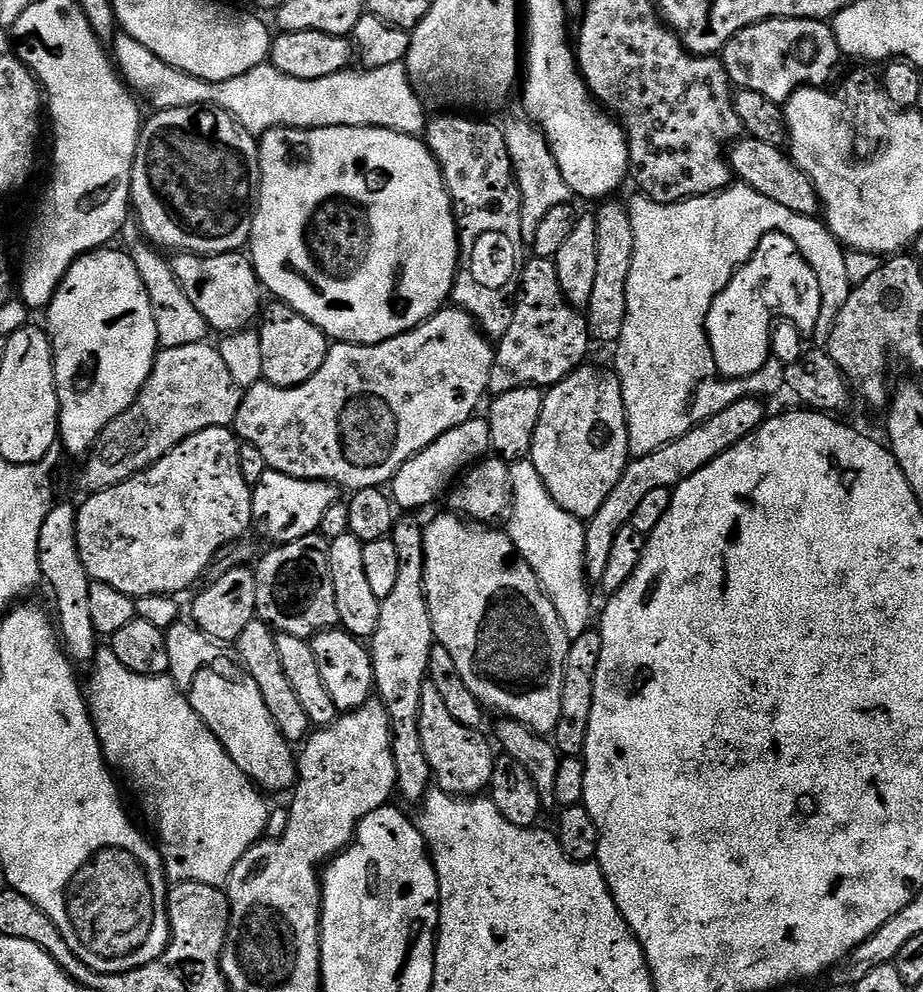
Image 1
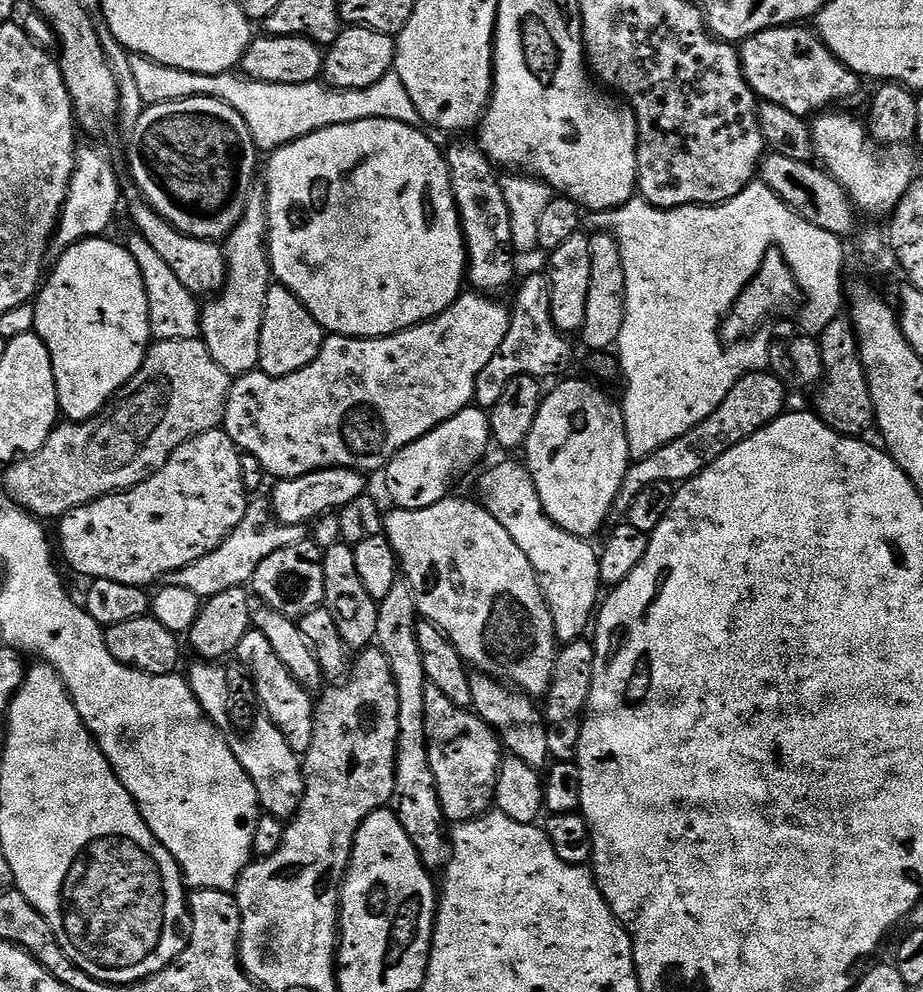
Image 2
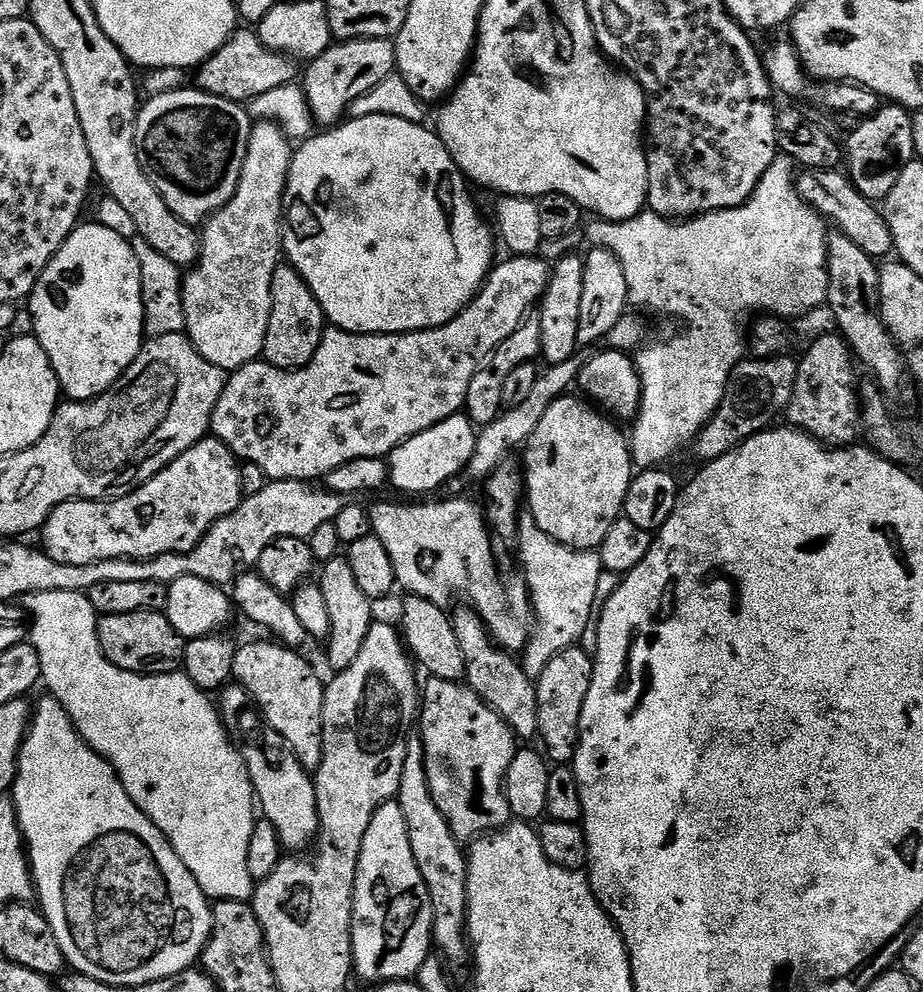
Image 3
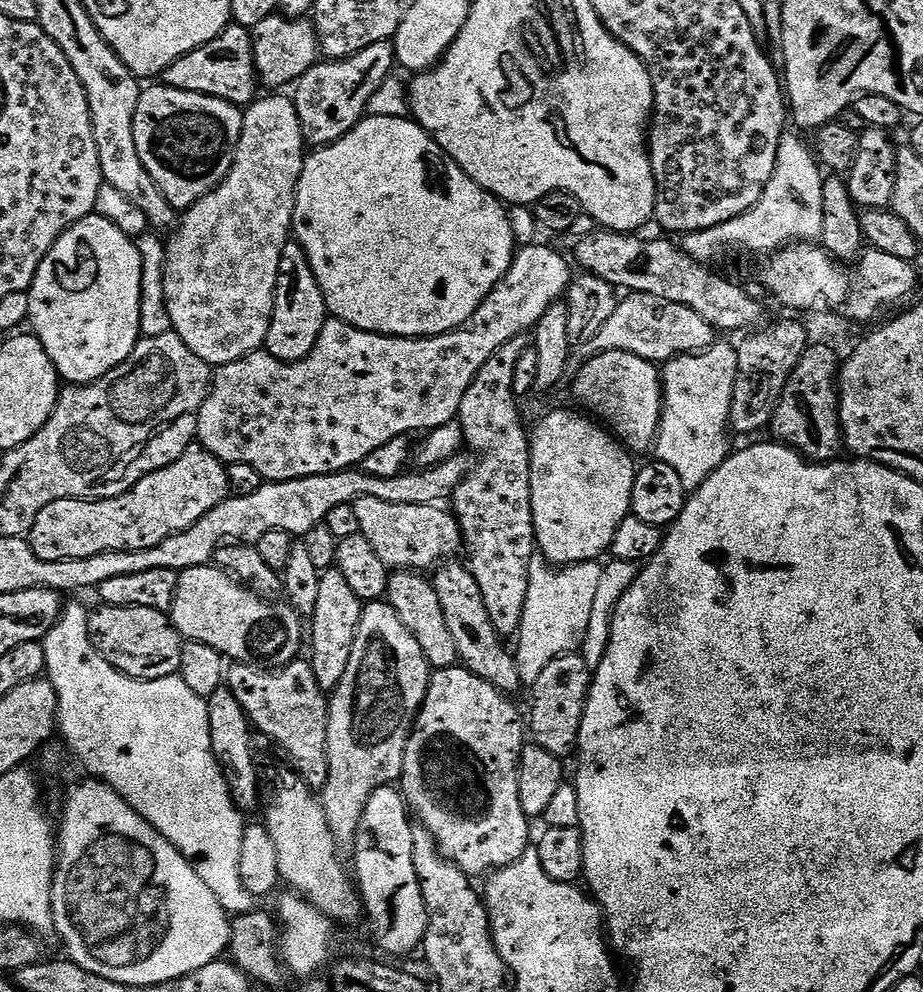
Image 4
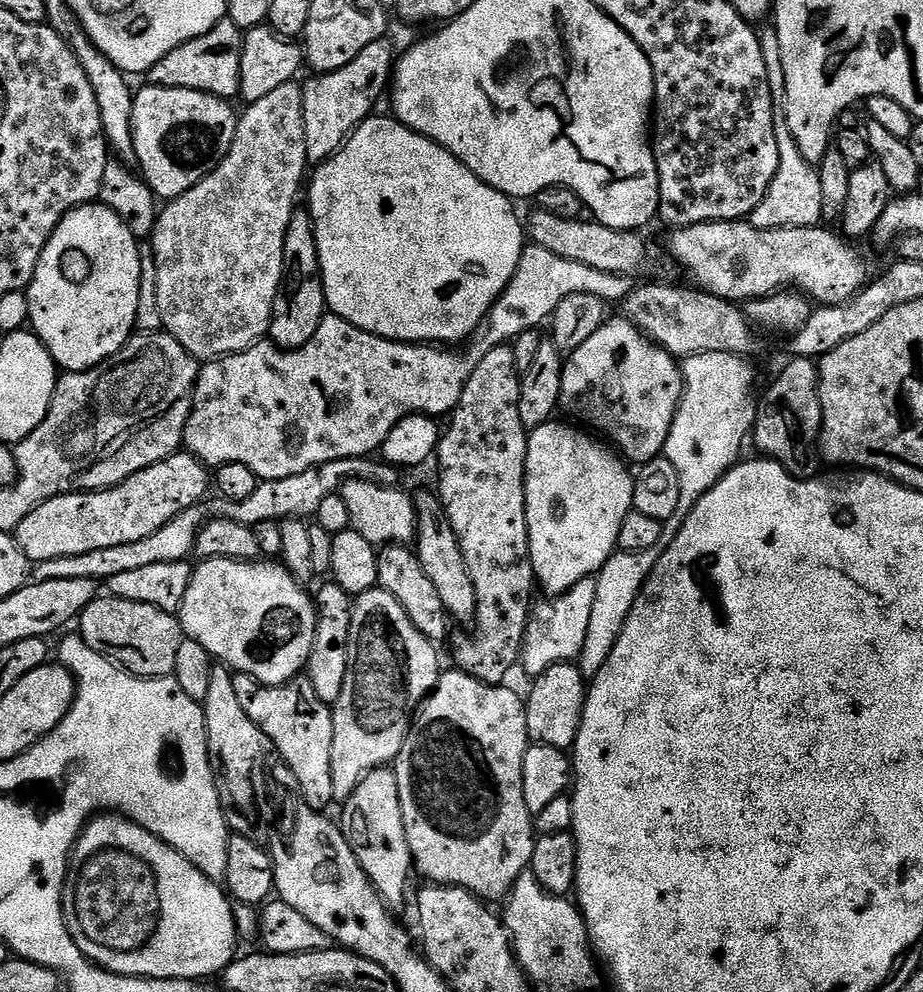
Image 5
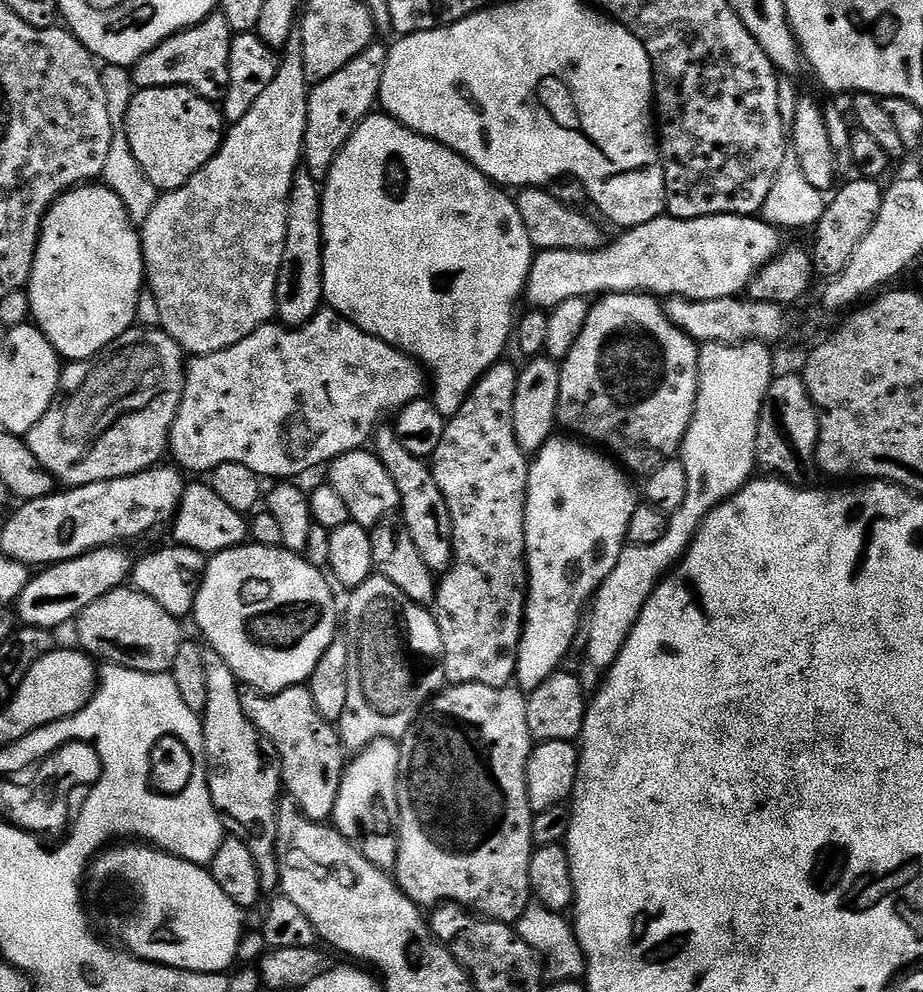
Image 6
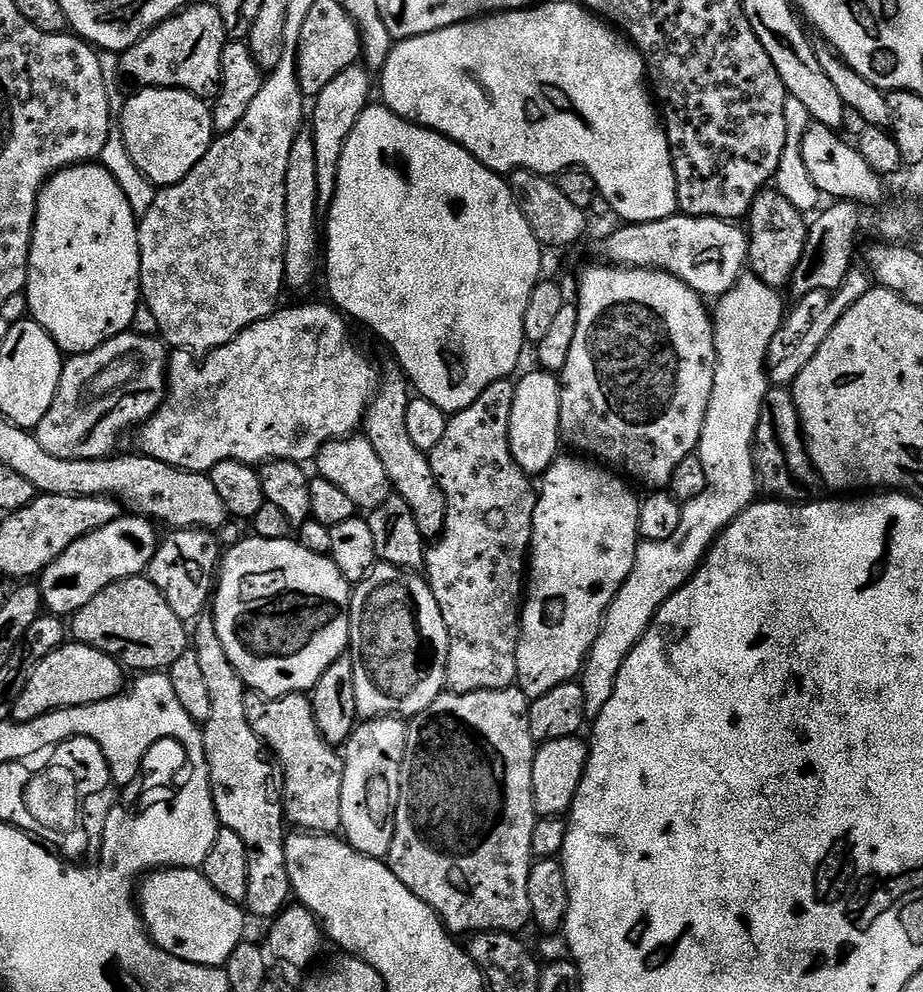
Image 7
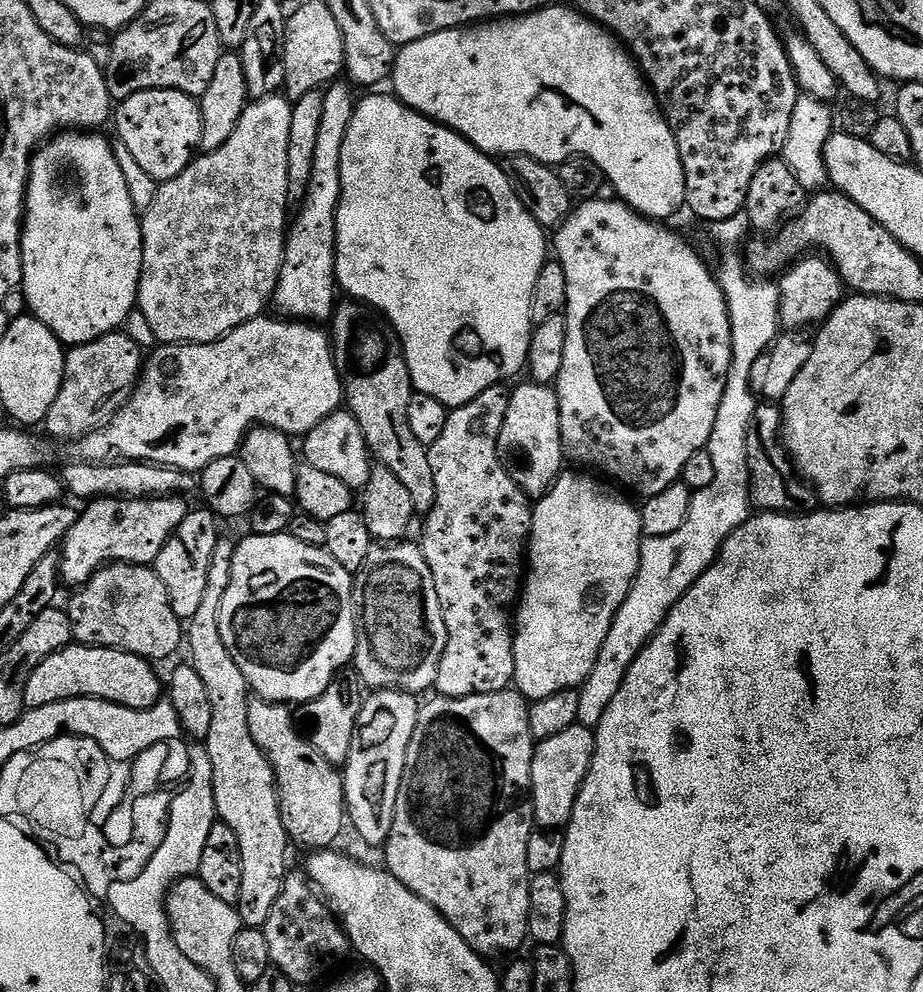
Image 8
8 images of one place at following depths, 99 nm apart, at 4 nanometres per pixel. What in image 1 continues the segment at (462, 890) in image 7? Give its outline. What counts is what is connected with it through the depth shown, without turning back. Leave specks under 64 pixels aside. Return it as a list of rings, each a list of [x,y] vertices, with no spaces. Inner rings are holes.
[[[427,682],[422,686],[418,730],[422,734],[422,750],[426,750],[426,762],[430,762],[434,784],[439,791],[453,798],[472,798],[487,789],[494,770],[493,745],[490,740],[488,745],[487,738],[479,736],[481,733],[477,729],[462,726],[462,722],[454,722],[438,689]]]

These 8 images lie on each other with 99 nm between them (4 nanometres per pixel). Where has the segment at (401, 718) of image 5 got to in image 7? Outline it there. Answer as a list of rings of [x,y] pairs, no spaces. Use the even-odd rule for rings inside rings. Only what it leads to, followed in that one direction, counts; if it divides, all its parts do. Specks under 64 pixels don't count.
[[[378,562],[366,574],[366,578],[355,585],[352,590],[352,601],[350,602],[350,638],[348,646],[354,666],[354,702],[356,703],[356,714],[360,718],[375,718],[378,716],[395,716],[397,718],[411,718],[433,704],[445,691],[446,670],[448,669],[448,647],[450,638],[446,630],[446,622],[442,622],[442,610],[438,610],[438,602],[430,590],[427,579],[419,571],[399,568],[393,564]]]

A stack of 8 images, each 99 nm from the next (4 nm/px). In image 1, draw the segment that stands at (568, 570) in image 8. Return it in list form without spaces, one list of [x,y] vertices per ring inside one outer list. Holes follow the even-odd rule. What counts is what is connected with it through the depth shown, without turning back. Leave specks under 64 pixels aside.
[[[588,367],[575,368],[565,380],[547,389],[530,453],[550,498],[566,514],[585,522],[598,514],[610,490],[618,486],[630,459],[620,378],[615,371]]]

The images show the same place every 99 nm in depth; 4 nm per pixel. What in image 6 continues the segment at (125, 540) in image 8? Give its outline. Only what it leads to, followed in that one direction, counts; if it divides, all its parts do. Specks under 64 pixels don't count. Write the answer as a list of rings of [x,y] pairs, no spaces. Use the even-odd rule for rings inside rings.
[[[120,546],[95,548],[73,560],[63,560],[61,564],[53,564],[37,571],[40,573],[37,576],[35,573],[29,579],[14,605],[19,623],[29,628],[49,630],[57,630],[63,624],[71,625],[82,614],[82,610],[86,610],[86,606],[98,602],[98,598],[121,587],[131,577],[134,560],[122,549]]]

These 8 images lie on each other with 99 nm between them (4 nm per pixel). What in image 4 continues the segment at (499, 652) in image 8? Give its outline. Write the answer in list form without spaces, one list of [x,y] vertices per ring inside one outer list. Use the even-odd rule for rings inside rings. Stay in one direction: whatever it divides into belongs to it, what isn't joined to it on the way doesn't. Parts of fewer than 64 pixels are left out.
[[[527,335],[510,338],[506,346],[498,346],[498,350],[490,354],[486,366],[482,366],[474,382],[470,382],[462,398],[458,421],[467,451],[475,460],[450,501],[456,521],[460,523],[466,552],[468,548],[468,569],[478,582],[478,590],[482,590],[490,622],[494,622],[502,638],[515,637],[520,630],[522,610],[526,610],[530,566],[537,551],[530,486],[532,445],[529,429],[524,429],[520,421],[514,390],[514,366],[518,366],[518,358],[529,346]]]

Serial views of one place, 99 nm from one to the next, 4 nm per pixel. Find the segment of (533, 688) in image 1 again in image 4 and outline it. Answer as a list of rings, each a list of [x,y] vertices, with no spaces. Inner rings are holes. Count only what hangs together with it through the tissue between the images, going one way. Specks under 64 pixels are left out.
[[[358,498],[352,504],[352,509],[358,518],[360,535],[366,538],[366,542],[370,542],[370,546],[374,546],[378,558],[382,558],[382,562],[389,570],[432,570],[441,562],[455,557],[456,551],[461,551],[460,523],[447,507],[434,504],[398,506],[398,502],[382,502],[379,498]]]

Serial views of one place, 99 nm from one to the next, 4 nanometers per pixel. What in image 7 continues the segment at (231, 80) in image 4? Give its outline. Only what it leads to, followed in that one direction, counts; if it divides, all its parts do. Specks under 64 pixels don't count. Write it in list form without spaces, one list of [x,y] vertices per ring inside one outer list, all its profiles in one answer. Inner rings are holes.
[[[215,3],[196,4],[176,13],[150,30],[120,57],[120,74],[140,88],[180,88],[201,98],[215,98],[220,92],[220,63],[226,43],[222,14]]]

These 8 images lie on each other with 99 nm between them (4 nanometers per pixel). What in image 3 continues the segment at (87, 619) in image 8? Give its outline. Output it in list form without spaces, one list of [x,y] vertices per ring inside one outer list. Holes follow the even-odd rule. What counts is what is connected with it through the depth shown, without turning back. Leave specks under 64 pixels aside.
[[[164,612],[100,616],[96,622],[96,629],[102,654],[106,654],[106,658],[122,670],[141,674],[159,674],[177,671],[183,665],[186,641],[178,634],[178,630],[174,630],[174,626],[168,621]]]

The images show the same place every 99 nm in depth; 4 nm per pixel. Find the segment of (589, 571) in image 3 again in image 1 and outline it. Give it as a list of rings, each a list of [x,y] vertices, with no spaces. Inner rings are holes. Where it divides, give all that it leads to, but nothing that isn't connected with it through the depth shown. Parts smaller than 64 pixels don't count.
[[[525,458],[523,460],[511,461],[508,473],[510,474],[510,482],[512,483],[512,507],[506,517],[506,531],[508,537],[514,542],[516,553],[527,562],[530,566],[530,570],[534,570],[538,582],[544,588],[544,595],[550,598],[550,602],[554,602],[554,610],[558,610],[558,618],[562,618],[562,626],[566,630],[569,641],[577,640],[581,634],[589,631],[594,624],[594,612],[592,616],[592,592],[588,589],[588,587],[590,587],[590,581],[584,569],[584,555],[586,554],[586,534],[584,533],[585,521],[574,518],[574,514],[566,514],[566,510],[562,510],[562,506],[558,506],[558,502],[554,502],[554,498],[550,498],[550,490],[546,490],[546,486],[542,482],[538,470],[532,465],[531,459]]]

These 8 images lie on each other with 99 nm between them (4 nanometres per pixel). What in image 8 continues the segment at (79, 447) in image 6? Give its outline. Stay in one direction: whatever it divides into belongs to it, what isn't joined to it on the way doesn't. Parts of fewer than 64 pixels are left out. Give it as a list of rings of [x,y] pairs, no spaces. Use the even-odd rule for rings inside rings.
[[[117,330],[98,338],[89,344],[77,344],[64,357],[64,381],[58,390],[58,398],[54,398],[50,410],[46,414],[42,428],[56,440],[64,440],[67,436],[79,438],[90,432],[97,432],[104,424],[114,418],[114,414],[132,396],[132,391],[140,383],[140,373],[144,367],[145,357],[142,350],[123,331]]]

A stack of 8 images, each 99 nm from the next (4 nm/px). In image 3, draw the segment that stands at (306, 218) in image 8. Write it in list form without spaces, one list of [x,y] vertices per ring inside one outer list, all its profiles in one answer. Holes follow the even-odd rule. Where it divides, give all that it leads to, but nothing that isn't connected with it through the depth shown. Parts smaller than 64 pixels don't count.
[[[362,38],[341,40],[314,58],[302,72],[302,87],[313,121],[320,126],[335,126],[348,116],[348,108],[362,94],[374,90],[378,82],[397,71],[396,45],[391,39]]]

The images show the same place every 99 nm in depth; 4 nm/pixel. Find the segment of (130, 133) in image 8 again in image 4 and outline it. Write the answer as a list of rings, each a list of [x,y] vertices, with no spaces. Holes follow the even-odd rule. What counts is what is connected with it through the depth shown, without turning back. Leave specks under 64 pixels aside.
[[[145,87],[138,98],[138,110],[134,114],[134,146],[138,146],[138,158],[142,158],[142,166],[146,166],[146,171],[150,173],[150,178],[154,178],[158,190],[162,190],[166,202],[170,202],[174,209],[183,210],[206,198],[206,194],[215,190],[226,174],[230,174],[234,154],[242,138],[244,113],[237,105],[222,98],[159,87]]]

